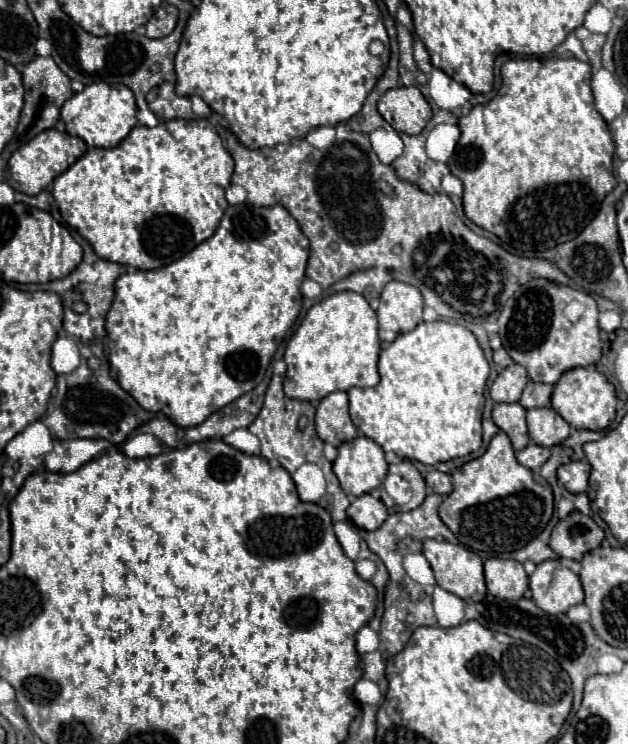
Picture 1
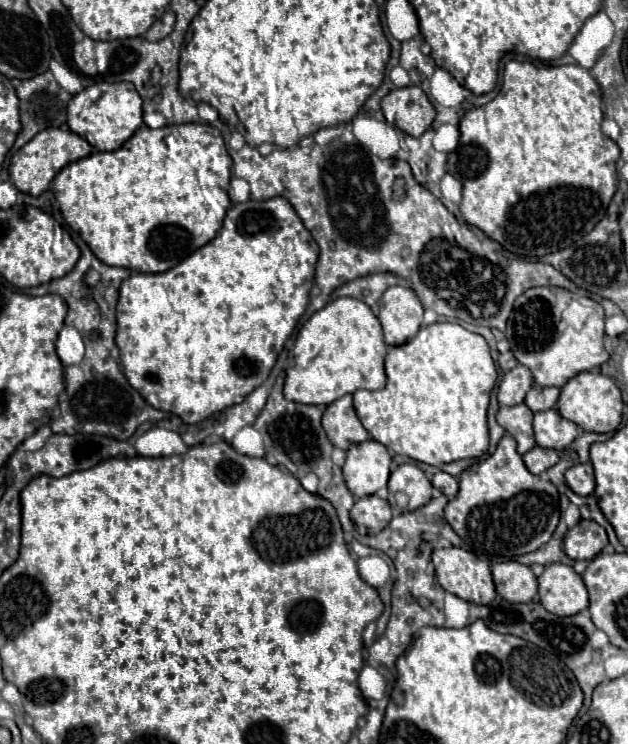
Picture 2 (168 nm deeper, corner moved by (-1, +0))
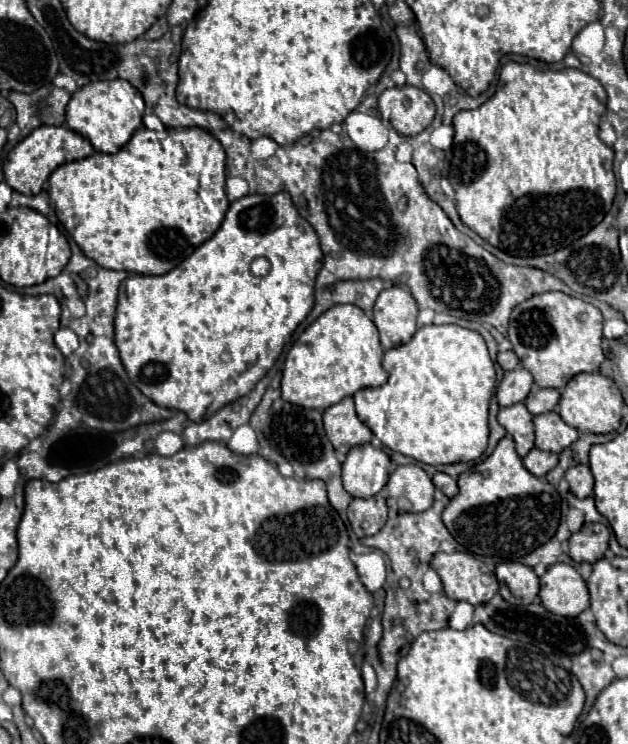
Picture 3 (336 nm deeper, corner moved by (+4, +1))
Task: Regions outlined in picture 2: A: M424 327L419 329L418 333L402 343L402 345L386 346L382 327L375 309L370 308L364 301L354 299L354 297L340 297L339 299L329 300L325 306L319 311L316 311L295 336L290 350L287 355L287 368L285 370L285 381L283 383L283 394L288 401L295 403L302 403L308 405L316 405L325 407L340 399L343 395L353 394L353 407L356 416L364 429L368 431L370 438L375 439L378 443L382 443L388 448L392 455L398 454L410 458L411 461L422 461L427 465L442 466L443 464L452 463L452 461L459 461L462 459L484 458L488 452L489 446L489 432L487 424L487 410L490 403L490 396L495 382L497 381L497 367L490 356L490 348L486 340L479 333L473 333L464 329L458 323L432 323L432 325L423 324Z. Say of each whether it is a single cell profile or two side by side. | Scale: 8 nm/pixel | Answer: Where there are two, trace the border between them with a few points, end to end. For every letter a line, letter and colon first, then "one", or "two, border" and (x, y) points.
A: two, border (387, 346), (384, 357), (385, 384), (381, 388), (371, 390), (360, 388), (352, 393)

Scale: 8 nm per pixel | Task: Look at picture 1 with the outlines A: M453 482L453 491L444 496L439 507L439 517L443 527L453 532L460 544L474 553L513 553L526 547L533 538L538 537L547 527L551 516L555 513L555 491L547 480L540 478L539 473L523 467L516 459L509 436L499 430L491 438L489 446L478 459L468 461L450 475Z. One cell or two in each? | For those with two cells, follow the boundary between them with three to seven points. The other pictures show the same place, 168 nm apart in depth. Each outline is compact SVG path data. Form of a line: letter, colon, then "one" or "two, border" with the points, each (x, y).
A: one

